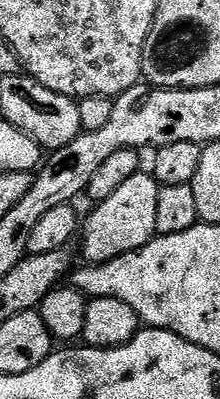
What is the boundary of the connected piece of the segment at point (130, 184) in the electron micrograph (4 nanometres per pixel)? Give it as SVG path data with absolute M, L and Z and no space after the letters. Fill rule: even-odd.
M140 171L133 175L109 199L98 202L81 225L81 241L83 237L83 261L92 265L100 265L109 259L117 259L121 255L129 255L141 247L145 247L157 235L157 195L160 184L150 172Z

